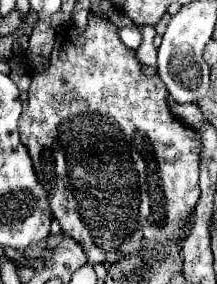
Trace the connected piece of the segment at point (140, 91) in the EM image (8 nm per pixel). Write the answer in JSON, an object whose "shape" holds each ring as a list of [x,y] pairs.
{"shape":[[[97,16],[93,22],[89,22],[89,26],[85,30],[75,30],[71,26],[63,26],[57,32],[49,68],[33,74],[33,80],[29,86],[29,98],[23,102],[23,112],[19,118],[19,134],[21,134],[23,146],[27,148],[31,160],[33,160],[35,176],[43,184],[43,188],[49,196],[49,206],[51,206],[53,218],[61,224],[61,228],[67,236],[71,236],[73,240],[77,240],[77,244],[81,244],[81,248],[85,250],[87,260],[91,264],[117,262],[137,250],[143,250],[143,248],[153,250],[157,246],[177,242],[183,236],[183,226],[189,220],[189,214],[193,212],[193,206],[199,200],[199,150],[201,150],[199,134],[171,114],[169,104],[167,104],[165,84],[161,82],[159,76],[145,78],[141,74],[141,64],[137,66],[135,52],[129,50],[119,40],[117,26],[113,26],[107,18]]]}

